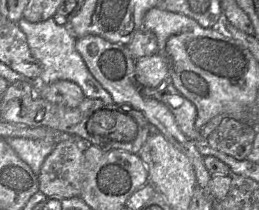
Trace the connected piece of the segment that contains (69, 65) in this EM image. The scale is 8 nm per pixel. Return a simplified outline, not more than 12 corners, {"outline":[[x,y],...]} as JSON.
{"outline":[[53,17],[22,18],[40,85],[78,84],[85,97],[116,104],[76,49],[77,37]]}

